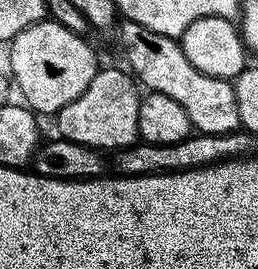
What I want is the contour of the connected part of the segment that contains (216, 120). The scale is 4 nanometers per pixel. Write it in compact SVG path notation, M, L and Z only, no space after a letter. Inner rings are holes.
M125 20L122 25L121 44L125 47L126 58L129 59L128 67L142 85L146 84L149 92L167 94L167 98L175 98L175 102L179 102L179 106L187 110L190 125L198 133L227 135L236 133L241 128L239 102L235 98L235 90L230 81L195 70L195 66L187 62L187 54L183 54L180 43L174 37L150 33L134 20Z

